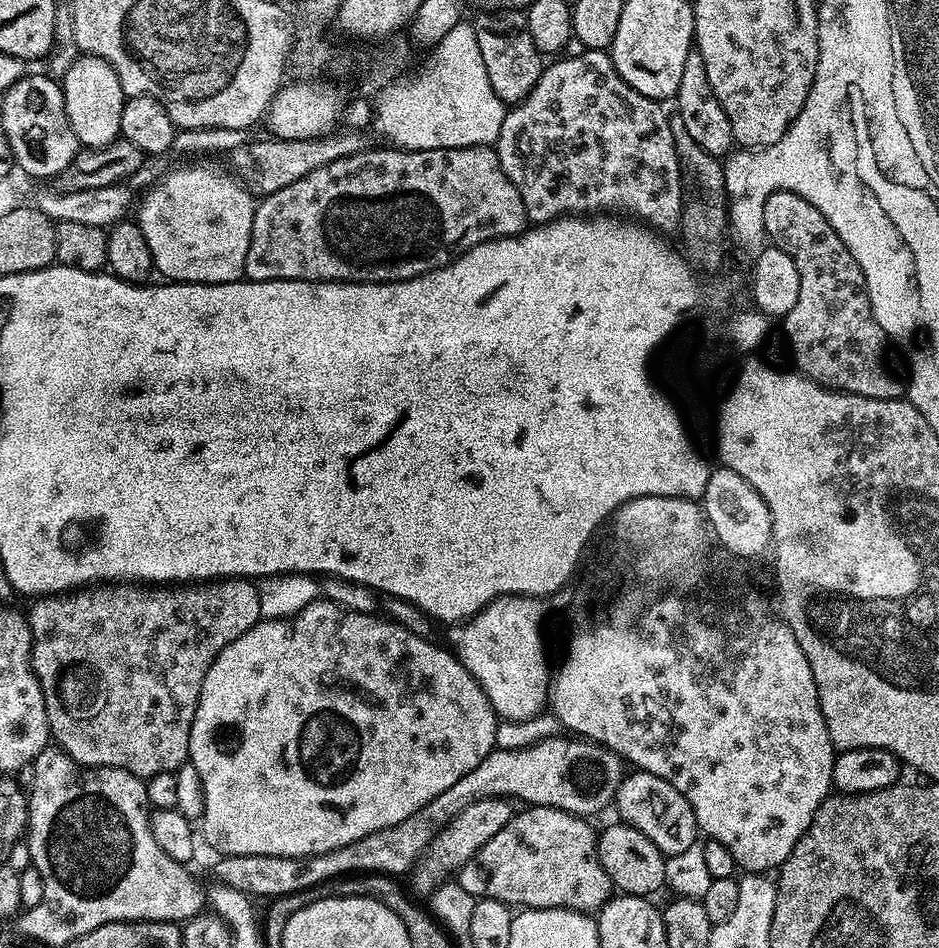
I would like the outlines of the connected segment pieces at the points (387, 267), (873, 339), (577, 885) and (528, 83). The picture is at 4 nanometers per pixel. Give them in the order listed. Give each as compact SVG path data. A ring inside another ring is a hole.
M472 145L465 148L405 151L395 146L372 148L355 152L353 156L338 158L338 162L330 162L330 166L322 166L306 178L298 178L283 190L274 190L274 194L263 197L256 205L256 213L252 219L250 246L246 250L244 276L250 280L349 280L355 284L385 284L391 280L409 280L429 272L435 268L446 266L466 250L478 246L487 240L497 240L503 236L518 236L525 231L529 223L528 211L524 209L522 194L506 178L502 170L502 162L498 158L495 147Z
M791 190L770 194L764 203L764 214L765 237L775 247L786 250L786 254L794 258L794 267L798 269L798 302L794 302L794 310L790 310L790 314L782 320L784 336L788 339L792 360L796 363L793 364L795 371L829 390L852 392L855 396L866 398L901 399L906 388L888 373L888 368L884 365L886 337L872 313L864 271L858 266L854 254L846 250L834 226L826 222L819 208Z
M528 806L523 809L525 812L517 811L513 815L510 822L506 822L506 826L502 826L502 830L498 830L498 834L494 834L494 838L490 838L490 842L486 842L486 846L482 846L482 850L478 850L478 854L470 862L466 862L458 873L458 882L462 886L462 890L466 890L466 894L477 898L487 898L489 900L501 900L509 906L523 906L524 908L568 908L571 912L583 912L585 914L599 913L600 909L612 899L614 889L612 879L606 874L606 870L602 870L600 860L596 856L596 838L597 829L592 829L587 819L583 816L574 816L570 812L563 812L557 808L542 808L539 806Z
M512 11L488 14L492 16L484 16L474 24L490 86L505 106L515 106L527 98L546 67L545 57L534 46L534 38L530 38L527 15Z

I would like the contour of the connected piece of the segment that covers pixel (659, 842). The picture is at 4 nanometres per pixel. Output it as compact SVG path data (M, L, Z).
M632 770L625 775L620 782L620 788L616 792L614 808L620 811L619 819L630 825L634 830L646 834L654 846L663 852L665 857L681 854L687 850L691 843L698 839L698 829L694 810L690 802L670 782L658 778L649 772Z

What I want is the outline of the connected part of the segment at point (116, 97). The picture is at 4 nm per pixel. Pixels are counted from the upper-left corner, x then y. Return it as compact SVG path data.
M77 55L62 77L66 118L84 148L105 148L120 136L122 110L126 99L118 74L100 56Z

